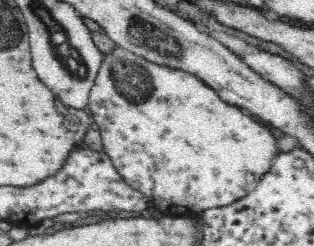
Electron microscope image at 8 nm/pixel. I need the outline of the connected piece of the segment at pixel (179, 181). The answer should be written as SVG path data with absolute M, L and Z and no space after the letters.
M115 45L103 62L88 97L94 126L99 129L102 151L127 185L145 194L148 205L167 216L185 211L202 212L240 200L255 189L277 157L277 133L238 107L225 103L196 75L157 65Z

